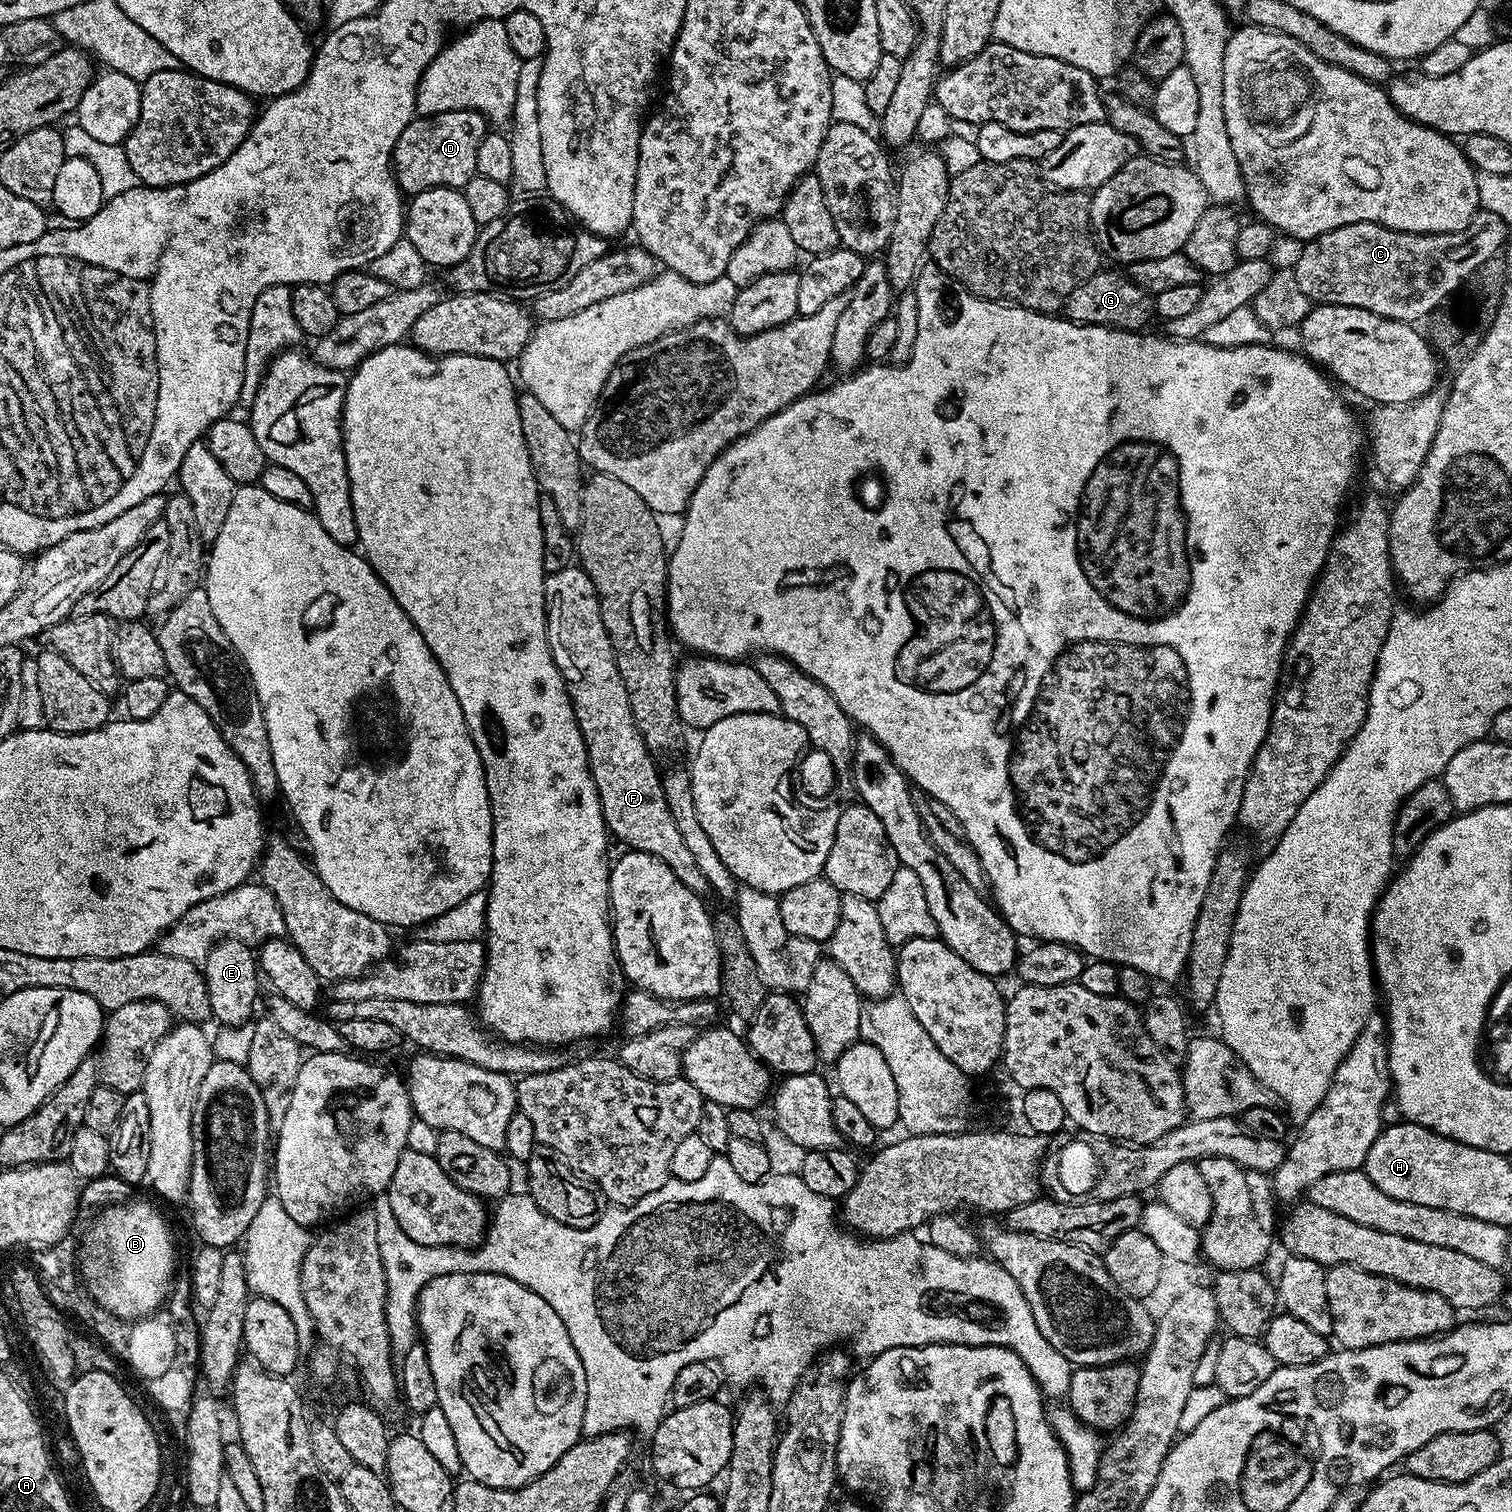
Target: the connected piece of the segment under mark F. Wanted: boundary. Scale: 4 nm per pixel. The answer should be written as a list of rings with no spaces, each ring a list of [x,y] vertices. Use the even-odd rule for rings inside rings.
[[[573,566],[545,575],[544,610],[548,618],[548,645],[564,679],[584,739],[588,769],[592,771],[598,790],[604,827],[625,844],[625,849],[649,852],[674,870],[674,878],[678,878],[682,886],[698,897],[707,897],[712,887],[702,875],[694,853],[682,839],[674,823],[674,814],[670,814],[661,769],[656,769],[653,753],[649,752],[634,722],[630,698],[622,674],[618,674],[618,662],[606,626],[602,626],[598,594],[583,568]]]

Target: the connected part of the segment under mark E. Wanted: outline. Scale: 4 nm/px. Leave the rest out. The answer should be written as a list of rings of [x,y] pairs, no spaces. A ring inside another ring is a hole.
[[[223,939],[213,945],[203,960],[202,971],[208,987],[211,1019],[217,1020],[217,1025],[230,1028],[238,1028],[241,1024],[249,1023],[253,1019],[256,995],[260,992],[260,984],[262,985],[261,977],[258,975],[257,953],[240,940]]]

